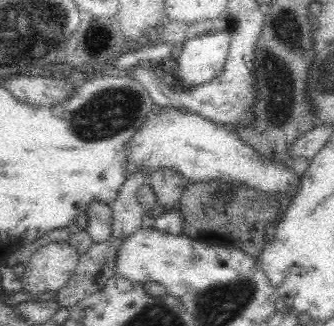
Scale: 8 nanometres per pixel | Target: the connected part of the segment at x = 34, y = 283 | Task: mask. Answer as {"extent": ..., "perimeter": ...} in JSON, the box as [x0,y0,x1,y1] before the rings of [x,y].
{"extent":[22,241,79,295],"perimeter":[[[67,241],[41,246],[26,264],[22,287],[37,295],[57,293],[73,277],[79,258],[79,252]]]}

